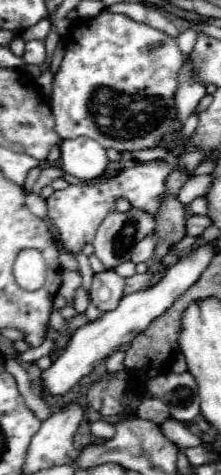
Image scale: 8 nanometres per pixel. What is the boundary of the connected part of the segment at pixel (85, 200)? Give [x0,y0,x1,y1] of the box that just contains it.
[46,162,170,254]

